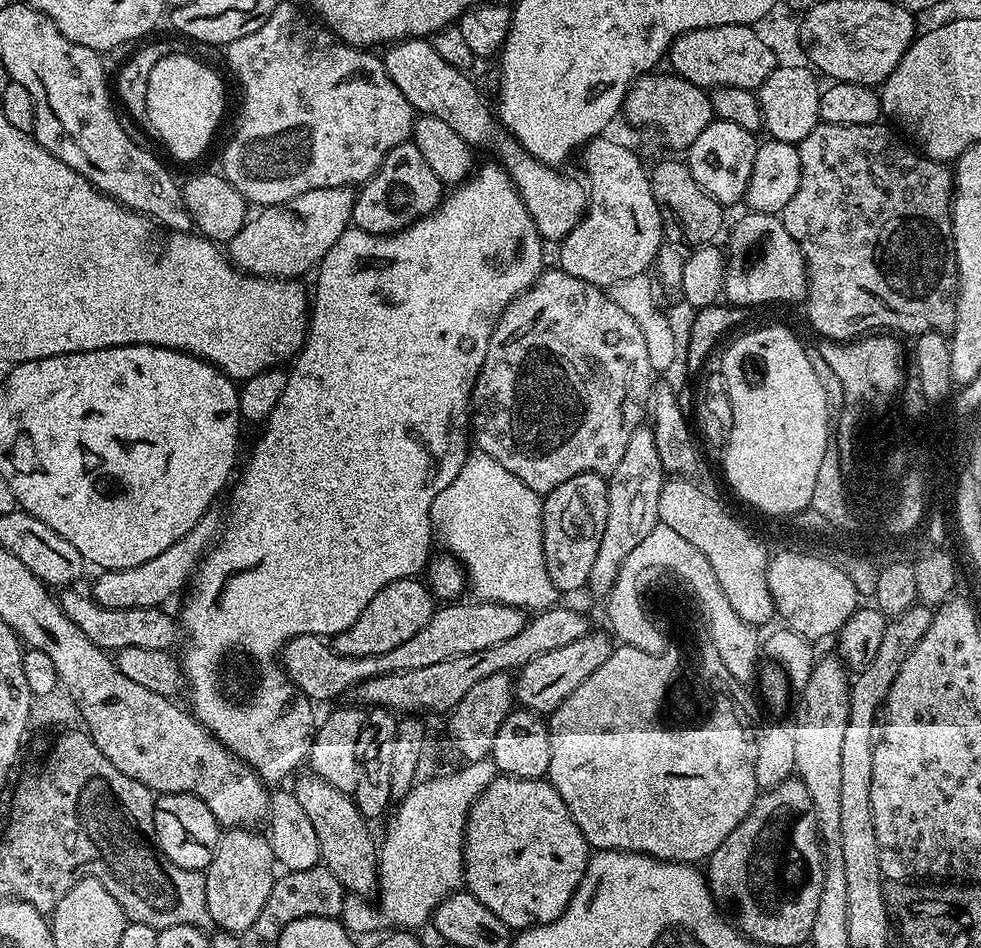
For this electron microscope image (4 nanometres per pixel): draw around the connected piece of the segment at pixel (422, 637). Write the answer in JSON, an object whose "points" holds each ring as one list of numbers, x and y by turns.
{"points":[[477,599,476,604,460,604,464,602,448,602,437,607,432,617,414,634,414,638,406,638,402,646,394,646,394,650,386,650,386,654,377,656,343,656,336,652,335,647,328,648,319,636,295,636,284,646,282,653,282,667,292,685,300,691,300,695,307,696,313,702,332,700,343,692,351,693,356,685,366,682,370,678,385,676,391,672,405,672,406,670,422,670,422,666,434,666,434,662,449,660,462,654,474,654,474,650,486,650,490,646,498,646,498,642,506,642,506,638,514,638,518,630,522,630,526,623,525,609,515,608,509,604,495,604,489,600]]}

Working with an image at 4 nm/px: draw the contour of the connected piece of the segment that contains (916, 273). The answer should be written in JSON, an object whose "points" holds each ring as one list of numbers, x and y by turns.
{"points":[[821,122,816,124,814,130,810,130,810,134,806,134,806,138,801,140,798,145,800,161,802,162,802,178,798,182,798,191,794,193,794,198,790,198,790,202,786,202,782,219,784,221,784,229,790,234,790,238,794,238,794,242,798,242,798,246,804,255,804,261,808,267,808,294,806,297,806,305,808,304,808,320,812,323,814,331,821,332,819,334,821,337,836,341,851,341,853,338,859,337,861,334,871,333,873,330,894,330,890,328,897,328,900,332,912,332,911,334,919,334,922,332,947,333,956,322,956,289,958,285,956,282,956,255,952,249,952,193,954,191,954,176,949,169,948,172,944,169,947,167,945,167,941,161,930,159,928,156,917,151,911,143,908,144,903,144,903,142,884,125,884,122,867,124,866,126,838,126,837,124,825,124]]}

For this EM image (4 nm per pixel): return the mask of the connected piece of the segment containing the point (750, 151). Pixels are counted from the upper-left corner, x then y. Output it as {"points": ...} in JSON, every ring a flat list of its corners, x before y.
{"points":[[713,119,697,140,686,150,686,163,690,174,694,174,694,182,710,194,722,206,741,203,744,200,744,188,748,185,750,170,754,170,754,158,758,147,757,137,753,133,742,130,742,126,734,126,734,122]]}

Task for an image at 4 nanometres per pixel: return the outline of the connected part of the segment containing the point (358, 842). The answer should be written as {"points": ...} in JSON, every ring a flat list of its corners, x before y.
{"points":[[307,775,295,777,297,780,294,793,299,805,306,810,306,815,310,818,315,833,318,834,318,846,323,867,328,868,330,874,334,874,334,878,338,878,338,882,342,882,345,893,365,898,371,897,371,892,373,895,377,891,380,882,380,849,377,837,372,837,372,832,368,829,371,828,369,821,365,820,364,815,358,810,355,799,349,793,330,786,330,782,326,782,321,776]]}

